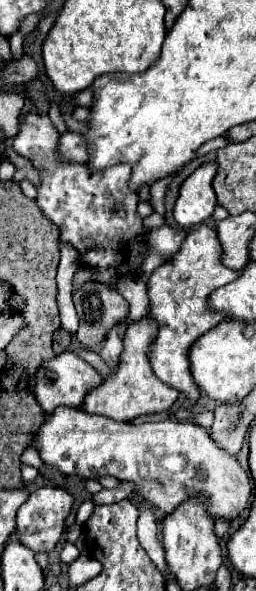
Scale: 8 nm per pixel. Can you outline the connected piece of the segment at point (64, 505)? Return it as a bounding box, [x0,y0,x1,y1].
[16,487,72,553]

